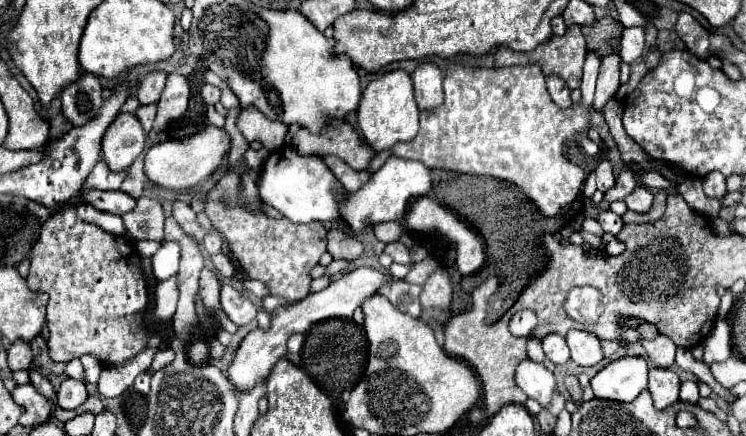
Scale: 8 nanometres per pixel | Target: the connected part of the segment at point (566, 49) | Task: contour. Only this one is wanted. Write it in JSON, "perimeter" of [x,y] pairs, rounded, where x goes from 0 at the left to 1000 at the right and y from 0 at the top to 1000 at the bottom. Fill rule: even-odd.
{"perimeter":[[[771,55],[771,60],[763,60],[755,83],[739,87],[736,96],[720,106],[720,110],[712,115],[712,119],[688,119],[688,115],[682,115],[680,106],[672,106],[672,110],[664,119],[664,156],[696,151],[696,147],[723,147],[731,174],[744,170],[744,174],[755,179],[765,206],[771,206],[771,202],[776,202],[776,193],[779,193],[779,165],[782,165],[784,128],[787,128],[784,87],[782,87],[782,78],[779,78],[779,60]]]}

